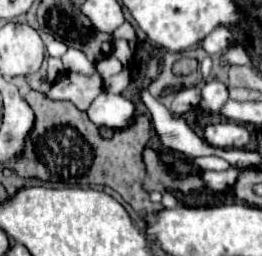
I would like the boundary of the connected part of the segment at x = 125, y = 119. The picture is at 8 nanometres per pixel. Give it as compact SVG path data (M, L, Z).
M102 92L86 110L90 120L96 126L104 126L104 128L112 128L112 130L120 130L130 126L136 110L134 104L130 100L126 100L124 96L118 94L110 94L110 92Z

